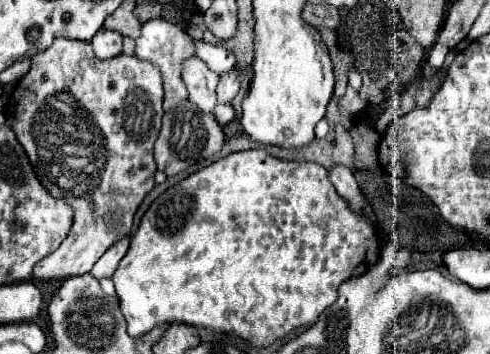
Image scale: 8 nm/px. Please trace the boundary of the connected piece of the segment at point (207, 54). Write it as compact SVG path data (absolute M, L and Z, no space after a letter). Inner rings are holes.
M201 41L197 45L197 57L207 63L207 67L215 73L227 73L235 67L235 55L221 43L215 45L203 45Z

